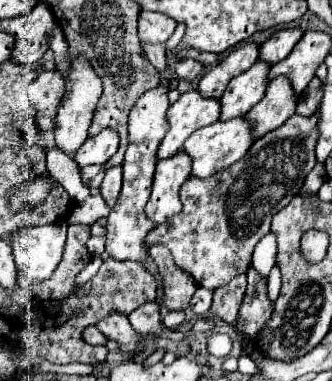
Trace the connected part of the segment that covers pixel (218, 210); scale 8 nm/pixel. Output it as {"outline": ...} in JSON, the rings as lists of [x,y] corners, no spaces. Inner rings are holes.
{"outline":[[[294,114],[280,128],[258,138],[248,154],[230,168],[210,178],[190,176],[180,188],[182,212],[154,228],[146,236],[146,246],[168,246],[178,268],[208,290],[216,290],[234,276],[244,274],[254,246],[270,232],[272,216],[290,204],[314,168],[316,138],[316,118]],[[228,184],[236,184],[236,196]]]}

